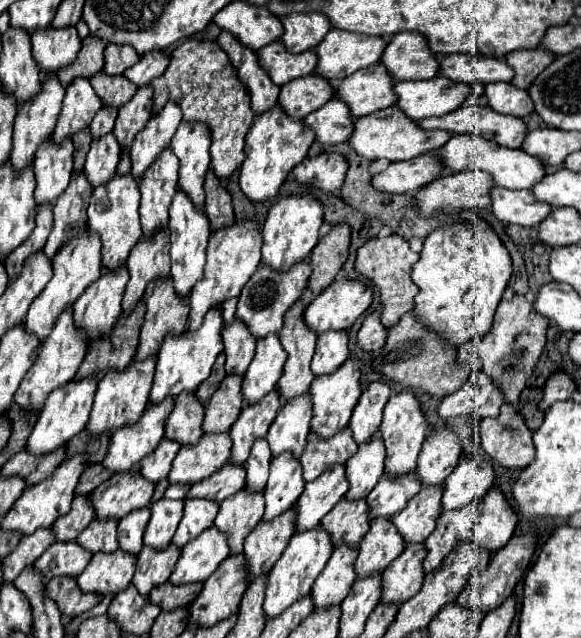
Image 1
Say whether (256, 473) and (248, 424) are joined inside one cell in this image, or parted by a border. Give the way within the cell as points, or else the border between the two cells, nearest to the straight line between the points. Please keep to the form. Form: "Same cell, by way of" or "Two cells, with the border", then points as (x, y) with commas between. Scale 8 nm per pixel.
Two cells, with the border (244, 465), (245, 461), (247, 461), (247, 459), (249, 458), (251, 449), (253, 448), (255, 441), (257, 441), (258, 438), (266, 437)

